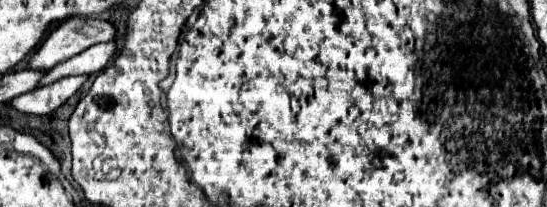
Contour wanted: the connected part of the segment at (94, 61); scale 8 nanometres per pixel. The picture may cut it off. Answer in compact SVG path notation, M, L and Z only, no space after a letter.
M97 43L89 49L85 49L83 53L79 53L77 57L71 57L59 65L55 65L53 69L49 69L37 87L43 87L43 85L49 85L57 79L63 79L63 77L71 77L71 75L93 75L93 73L99 73L101 69L107 67L109 59L113 57L115 53L115 43Z

